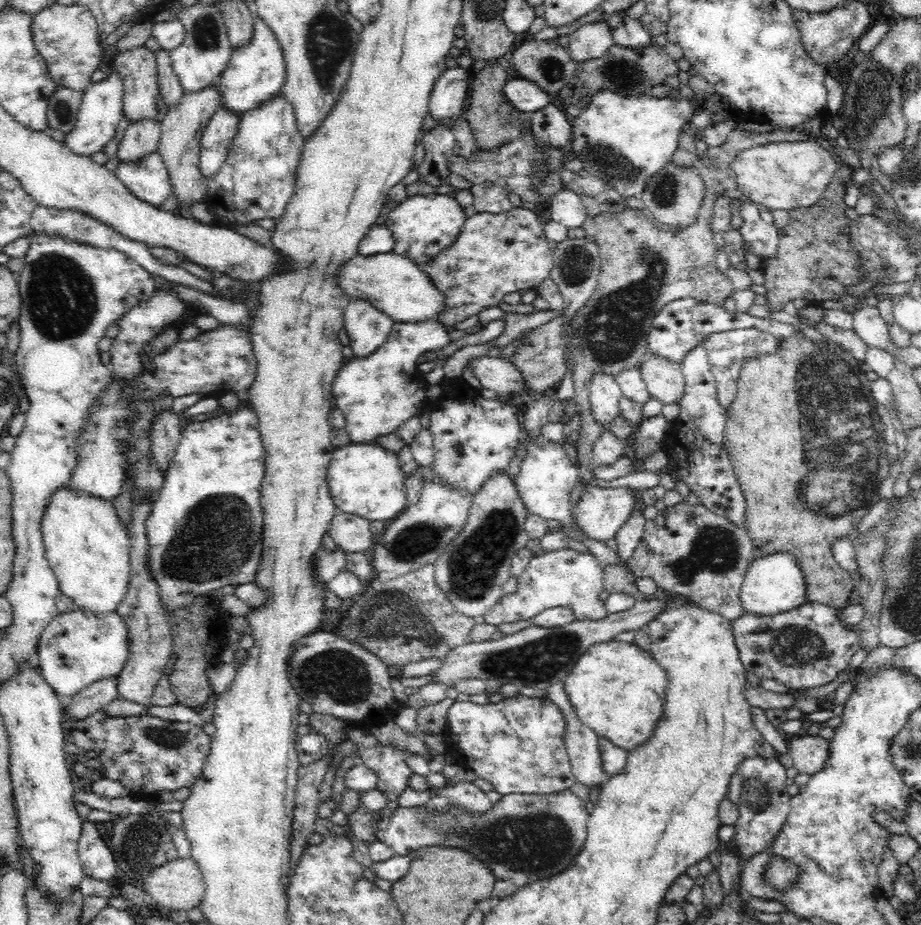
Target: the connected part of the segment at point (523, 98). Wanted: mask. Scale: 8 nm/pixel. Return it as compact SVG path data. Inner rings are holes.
M524 78L509 80L504 86L504 95L506 95L506 102L525 113L532 114L549 103L549 95L546 91Z

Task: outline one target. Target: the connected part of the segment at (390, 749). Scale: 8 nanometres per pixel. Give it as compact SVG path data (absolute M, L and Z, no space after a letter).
M376 743L370 748L361 748L359 752L359 762L378 774L376 789L389 801L397 800L414 776L406 760L403 750L392 745Z

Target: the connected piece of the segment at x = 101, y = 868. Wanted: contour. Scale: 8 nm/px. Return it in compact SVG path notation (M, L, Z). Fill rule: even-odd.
M84 819L78 838L78 858L86 876L108 881L116 876L117 862L96 825Z

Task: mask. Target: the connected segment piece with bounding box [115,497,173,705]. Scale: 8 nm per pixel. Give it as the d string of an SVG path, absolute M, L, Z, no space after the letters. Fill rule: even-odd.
M142 500L134 504L132 509L133 519L126 526L126 532L131 542L131 581L126 596L118 603L116 613L124 618L127 623L127 631L131 641L130 655L124 669L116 678L118 680L118 699L150 705L154 688L162 678L165 667L173 654L172 628L169 622L168 612L164 610L160 602L160 594L157 582L149 571L148 539L145 520L150 514L152 503L156 500Z

